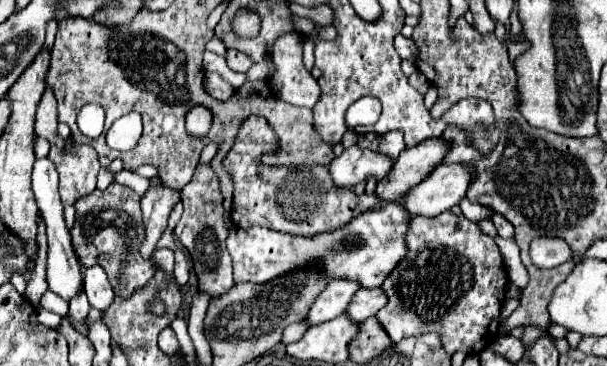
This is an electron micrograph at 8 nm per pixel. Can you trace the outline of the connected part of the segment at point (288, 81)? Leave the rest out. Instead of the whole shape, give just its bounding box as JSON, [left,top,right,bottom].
[271,33,321,109]

